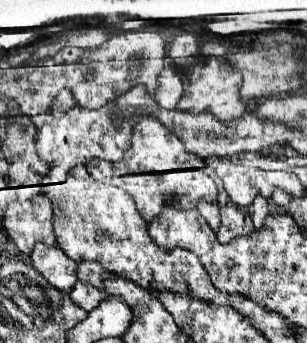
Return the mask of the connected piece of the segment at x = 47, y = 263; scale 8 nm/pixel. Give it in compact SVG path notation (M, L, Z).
M36 242L32 254L32 266L44 274L44 278L56 286L58 290L70 292L78 278L78 262L66 258L66 254L58 246L44 246L44 242Z

